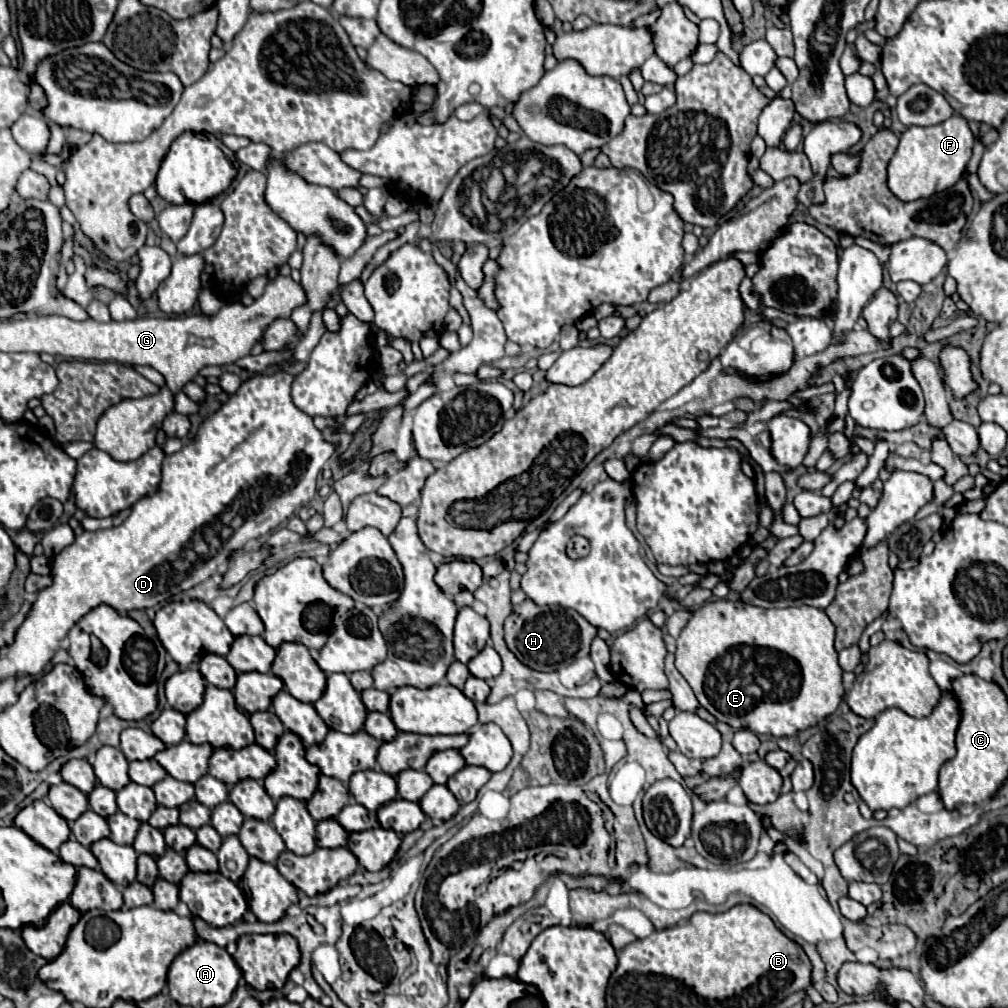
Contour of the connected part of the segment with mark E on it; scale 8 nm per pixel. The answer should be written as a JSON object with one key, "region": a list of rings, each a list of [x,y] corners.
{"region":[[[712,601],[698,607],[676,639],[676,669],[690,683],[698,703],[734,729],[750,729],[774,737],[792,737],[830,713],[842,701],[842,669],[834,649],[834,625],[822,609],[808,605],[762,609],[742,601]]]}

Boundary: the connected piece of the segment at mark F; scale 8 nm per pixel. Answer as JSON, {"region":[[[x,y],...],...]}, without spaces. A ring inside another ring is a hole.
{"region":[[[952,115],[950,119],[930,127],[908,127],[888,165],[890,191],[902,201],[914,201],[948,189],[962,177],[972,157],[972,143],[974,135],[962,115]]]}

